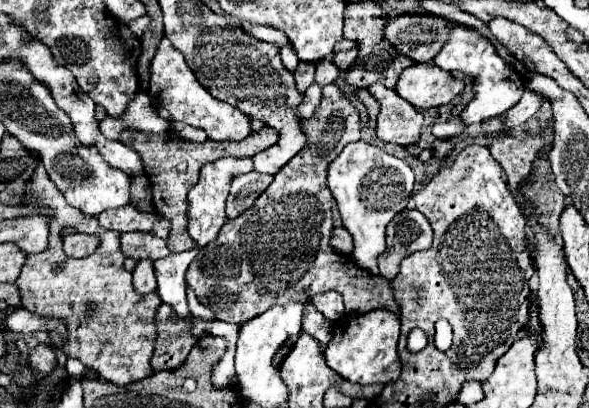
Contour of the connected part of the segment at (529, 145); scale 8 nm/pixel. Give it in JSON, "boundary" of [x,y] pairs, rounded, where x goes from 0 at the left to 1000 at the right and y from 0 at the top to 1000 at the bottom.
{"boundary":[[[840,287],[830,297],[820,297],[820,311],[827,316],[827,331],[834,336],[834,380],[844,390],[844,400],[861,424],[861,449],[868,468],[878,468],[891,434],[902,424],[905,390],[912,385],[915,365],[922,360],[919,331],[895,326],[891,336],[878,341],[868,331],[854,331],[854,292]]]}

